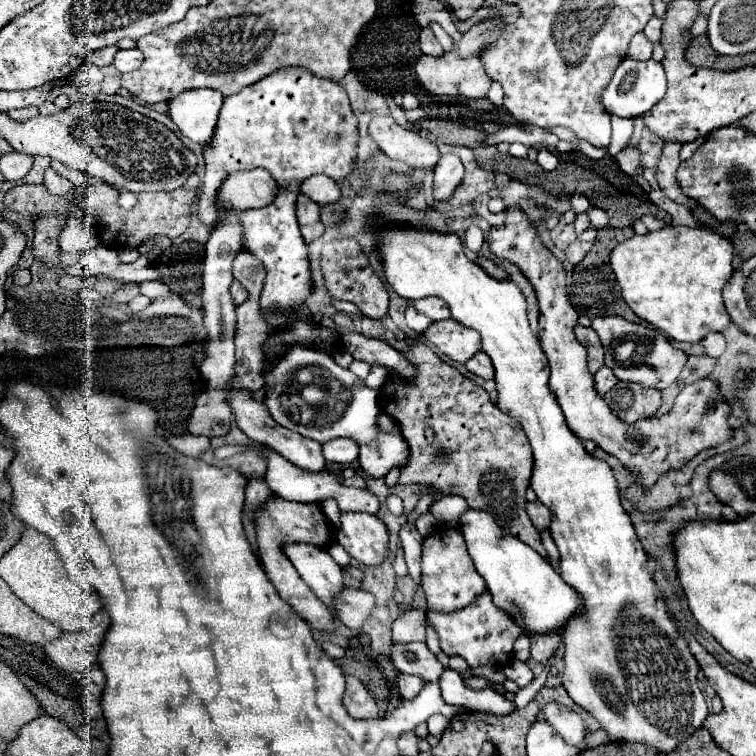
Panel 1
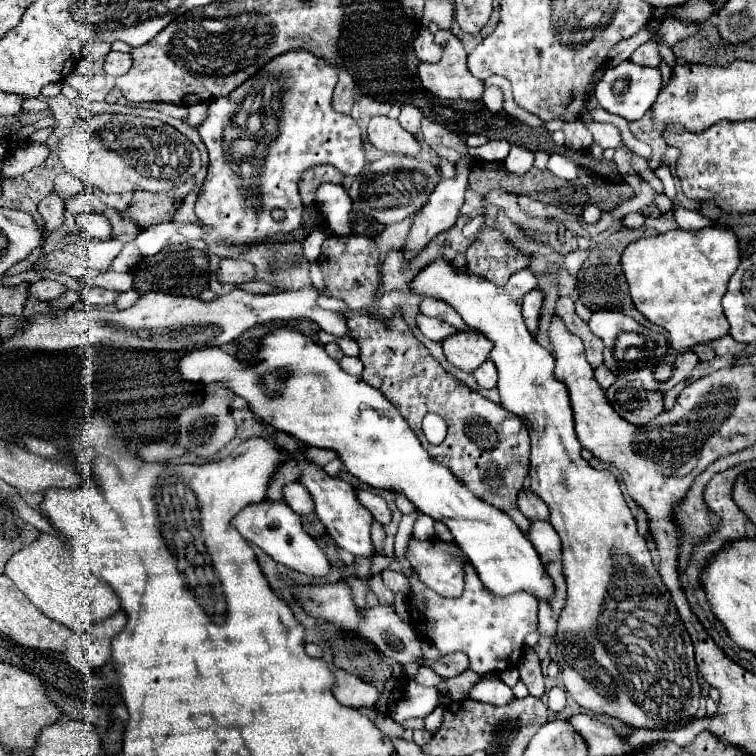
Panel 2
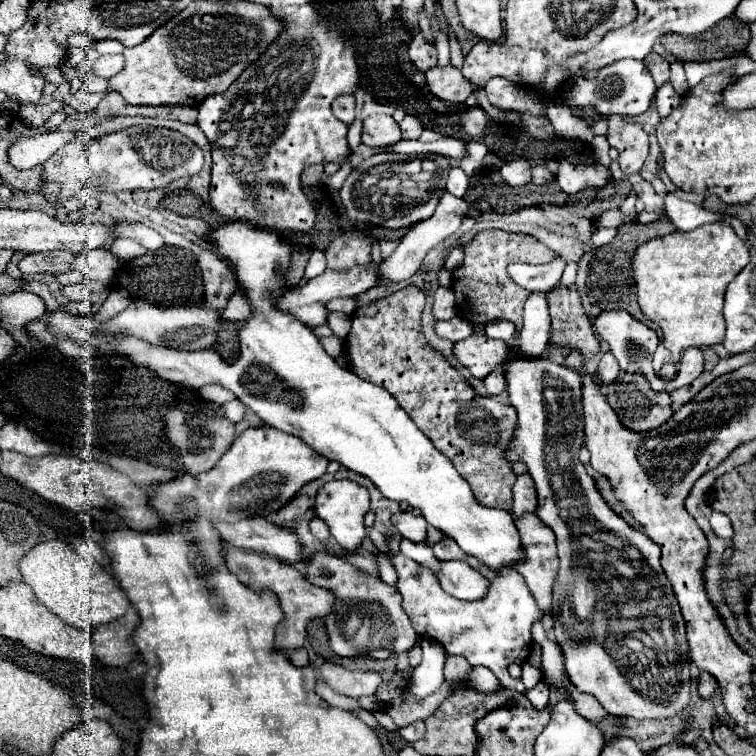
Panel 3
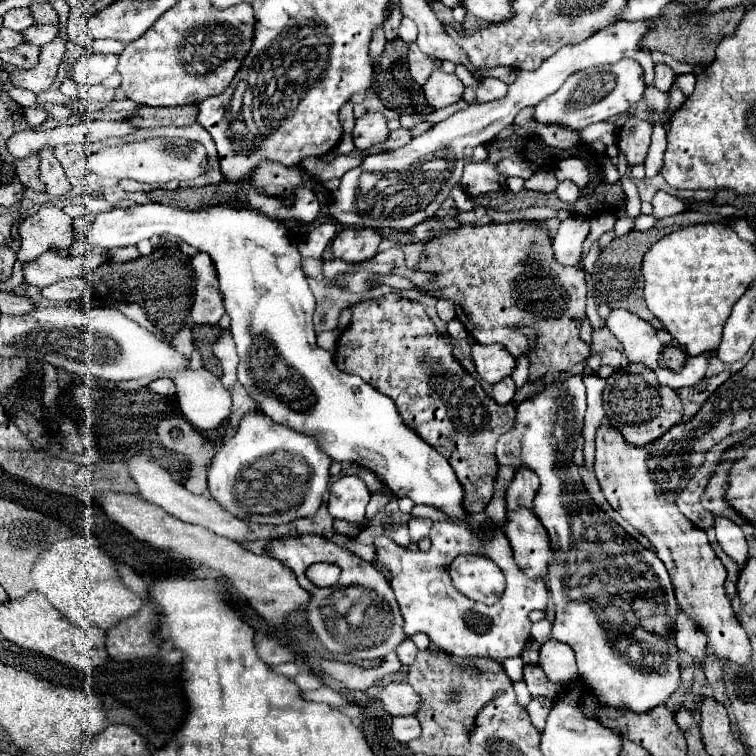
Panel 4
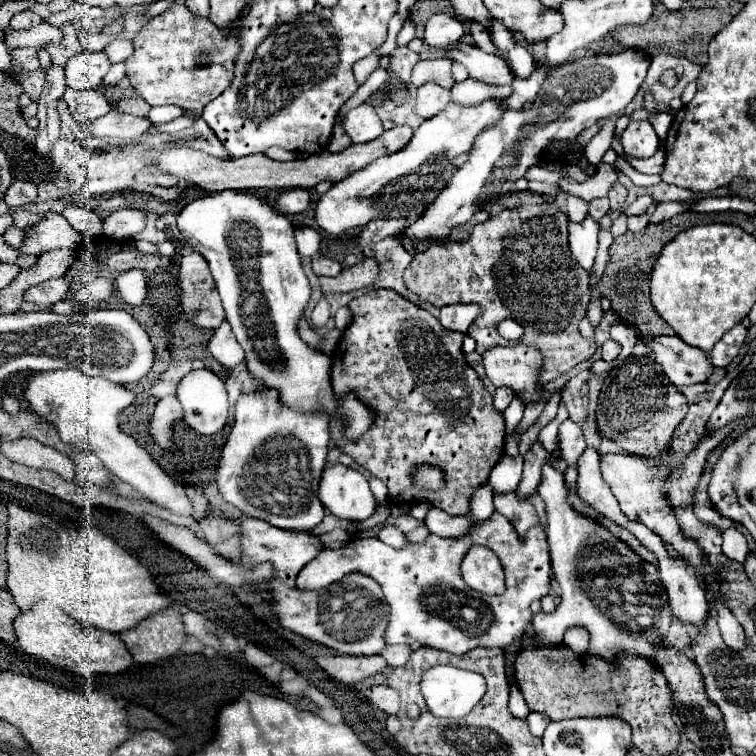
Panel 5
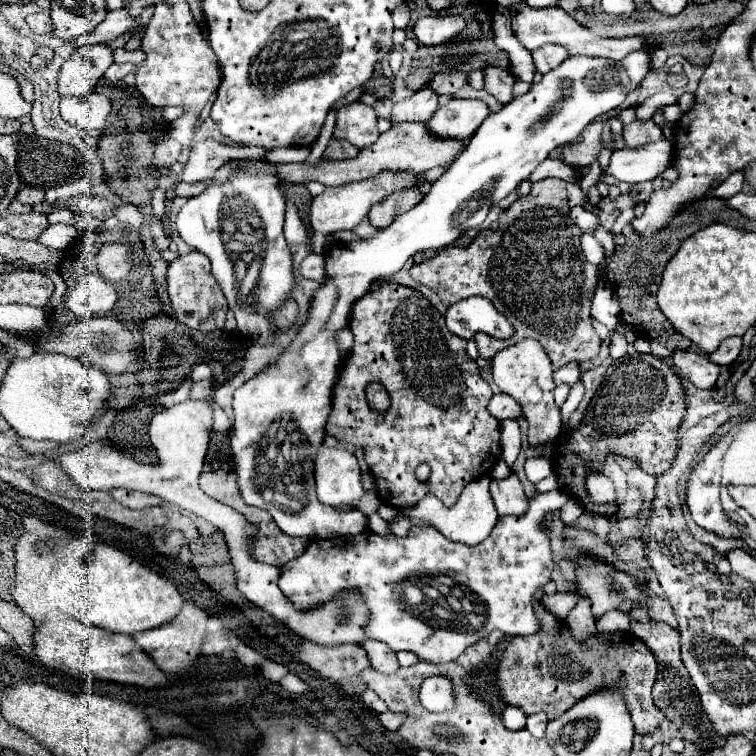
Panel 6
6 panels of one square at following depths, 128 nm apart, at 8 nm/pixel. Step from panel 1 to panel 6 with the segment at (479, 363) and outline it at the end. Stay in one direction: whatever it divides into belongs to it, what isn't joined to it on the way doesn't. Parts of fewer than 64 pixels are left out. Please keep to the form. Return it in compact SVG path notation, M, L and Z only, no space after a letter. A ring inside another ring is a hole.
M494 394L492 400L488 402L488 412L496 418L496 420L510 420L510 418L522 418L524 412L522 408L518 406L518 402L508 396L508 394Z

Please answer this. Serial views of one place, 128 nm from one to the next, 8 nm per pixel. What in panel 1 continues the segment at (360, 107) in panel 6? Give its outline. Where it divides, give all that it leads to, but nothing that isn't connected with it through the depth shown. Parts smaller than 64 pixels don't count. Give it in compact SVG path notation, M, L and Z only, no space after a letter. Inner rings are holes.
M374 116L368 132L386 156L410 168L432 168L438 162L438 148L426 138L396 124L392 116Z

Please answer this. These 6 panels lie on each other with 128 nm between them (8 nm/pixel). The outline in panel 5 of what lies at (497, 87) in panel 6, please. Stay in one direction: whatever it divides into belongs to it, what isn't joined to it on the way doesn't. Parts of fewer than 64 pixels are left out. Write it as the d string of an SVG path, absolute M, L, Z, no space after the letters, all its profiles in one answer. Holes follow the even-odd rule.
M452 44L450 50L452 62L460 62L468 68L470 78L484 82L484 84L492 84L492 86L504 86L504 84L512 84L514 76L508 68L508 62L494 56L494 54L486 54L476 46L470 44Z

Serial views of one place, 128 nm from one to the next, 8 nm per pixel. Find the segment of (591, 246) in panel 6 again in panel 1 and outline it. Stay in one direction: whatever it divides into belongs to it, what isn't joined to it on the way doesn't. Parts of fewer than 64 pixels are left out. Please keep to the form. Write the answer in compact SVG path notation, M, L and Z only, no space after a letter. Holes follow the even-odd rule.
M384 226L380 232L380 242L382 246L378 252L382 256L386 280L396 290L396 294L406 300L438 296L450 306L454 320L468 328L474 328L482 336L482 348L492 358L496 370L496 404L504 414L510 414L522 424L530 440L534 452L530 488L536 492L538 500L552 512L554 528L550 528L550 532L560 550L560 576L582 596L580 614L572 616L562 634L562 684L568 696L588 714L592 714L614 740L652 744L660 748L662 754L668 754L670 748L676 748L690 734L694 734L708 716L706 700L696 682L700 666L690 654L688 642L672 622L662 592L652 580L652 574L648 570L648 556L636 536L630 516L622 508L620 490L612 468L604 460L598 460L584 450L580 438L570 432L566 418L556 402L556 396L548 386L548 358L540 346L540 340L530 330L522 290L512 280L498 282L484 274L476 262L470 262L464 256L462 242L456 234Z

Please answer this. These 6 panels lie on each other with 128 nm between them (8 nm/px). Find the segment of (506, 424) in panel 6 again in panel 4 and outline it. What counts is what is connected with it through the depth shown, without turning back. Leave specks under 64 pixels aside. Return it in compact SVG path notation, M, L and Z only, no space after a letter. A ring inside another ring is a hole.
M526 356L518 358L518 366L516 366L516 372L512 374L512 378L514 378L518 390L526 384L526 378L528 378L528 358Z

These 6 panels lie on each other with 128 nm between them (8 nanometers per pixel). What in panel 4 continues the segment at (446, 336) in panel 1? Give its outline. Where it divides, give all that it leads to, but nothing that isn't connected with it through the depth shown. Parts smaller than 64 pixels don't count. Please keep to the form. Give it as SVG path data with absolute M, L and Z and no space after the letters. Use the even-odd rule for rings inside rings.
M472 344L472 358L482 380L496 384L506 376L512 376L516 368L516 358L502 344Z

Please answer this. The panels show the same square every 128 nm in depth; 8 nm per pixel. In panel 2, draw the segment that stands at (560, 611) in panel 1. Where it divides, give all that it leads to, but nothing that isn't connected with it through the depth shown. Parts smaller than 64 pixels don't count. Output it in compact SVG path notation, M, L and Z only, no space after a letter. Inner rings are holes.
M280 328L264 334L260 340L262 344L258 354L254 356L254 362L238 362L234 356L226 354L220 348L204 348L184 354L178 362L178 372L188 382L202 382L204 386L216 382L226 386L236 396L246 400L250 412L258 420L270 424L280 432L296 436L302 444L334 450L346 470L368 486L382 486L382 490L404 494L422 514L428 514L436 522L442 522L452 532L456 546L466 554L466 558L474 564L480 580L496 596L508 596L518 590L526 590L536 598L552 598L554 584L540 564L540 556L532 548L530 540L520 532L520 528L510 520L508 514L492 508L490 504L484 504L484 500L480 500L464 484L460 484L460 480L452 476L452 472L444 464L436 462L422 448L418 436L412 432L404 416L390 400L384 398L378 388L372 388L364 384L364 380L346 374L338 366L338 362L326 354L324 346L304 336L296 328Z

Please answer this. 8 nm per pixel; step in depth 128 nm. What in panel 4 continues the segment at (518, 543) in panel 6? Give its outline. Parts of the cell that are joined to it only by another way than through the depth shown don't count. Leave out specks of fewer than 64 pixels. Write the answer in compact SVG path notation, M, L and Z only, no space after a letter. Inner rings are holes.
M434 522L432 526L432 546L428 552L412 552L396 542L392 542L386 534L376 536L374 540L374 566L378 570L390 572L390 586L400 606L404 618L404 634L412 636L416 632L424 632L432 644L440 646L444 652L452 656L492 656L494 660L504 662L510 656L520 656L524 642L530 638L528 614L532 610L546 610L548 604L548 588L542 576L528 578L514 562L510 542L506 534L492 528L488 534L476 532L476 526L462 522ZM480 552L492 558L506 576L506 592L502 600L492 606L480 604L464 596L452 586L448 566L450 558L458 554ZM322 562L322 564L312 564L308 566L306 570L306 578L318 586L318 588L328 588L336 586L340 576L340 568L336 564L328 564L328 562Z

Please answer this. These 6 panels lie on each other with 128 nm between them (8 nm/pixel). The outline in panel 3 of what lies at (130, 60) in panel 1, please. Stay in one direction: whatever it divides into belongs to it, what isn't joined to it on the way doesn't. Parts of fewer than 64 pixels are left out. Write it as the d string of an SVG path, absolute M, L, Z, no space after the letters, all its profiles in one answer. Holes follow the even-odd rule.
M106 54L94 62L92 74L102 76L102 78L110 78L116 72L120 72L120 68L124 68L124 56L122 54Z

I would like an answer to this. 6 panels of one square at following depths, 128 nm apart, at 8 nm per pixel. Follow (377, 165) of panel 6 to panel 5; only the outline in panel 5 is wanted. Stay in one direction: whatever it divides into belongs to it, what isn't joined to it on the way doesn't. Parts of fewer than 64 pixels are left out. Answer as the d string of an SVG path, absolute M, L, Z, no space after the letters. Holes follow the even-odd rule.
M394 126L390 130L384 130L382 136L378 136L372 142L366 144L352 144L344 152L328 152L322 150L318 154L310 154L306 160L292 160L292 162L278 162L268 158L266 154L250 154L244 158L216 158L200 150L192 150L188 146L170 148L162 154L156 154L156 162L162 170L186 178L198 188L206 192L222 192L222 190L258 190L258 188L314 188L318 182L340 182L352 172L368 166L380 156L390 156L394 152L400 152L412 138L414 130L410 126Z

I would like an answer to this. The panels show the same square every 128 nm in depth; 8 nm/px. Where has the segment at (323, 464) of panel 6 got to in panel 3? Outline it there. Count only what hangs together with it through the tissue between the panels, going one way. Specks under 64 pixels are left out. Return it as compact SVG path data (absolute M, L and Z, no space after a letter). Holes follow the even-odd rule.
M332 480L320 490L316 498L316 514L330 526L332 536L346 550L354 550L356 546L360 546L362 538L366 536L364 514L368 512L368 508L370 508L368 490L352 480Z

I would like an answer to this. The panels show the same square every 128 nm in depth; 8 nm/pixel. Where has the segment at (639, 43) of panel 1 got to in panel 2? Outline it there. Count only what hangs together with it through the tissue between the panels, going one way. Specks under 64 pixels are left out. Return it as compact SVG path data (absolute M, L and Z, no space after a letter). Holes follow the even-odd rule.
M650 40L646 44L642 44L640 48L636 48L636 52L632 54L632 58L636 64L642 64L642 66L652 66L652 68L658 68L660 66L660 52L658 52L658 42L656 40Z

